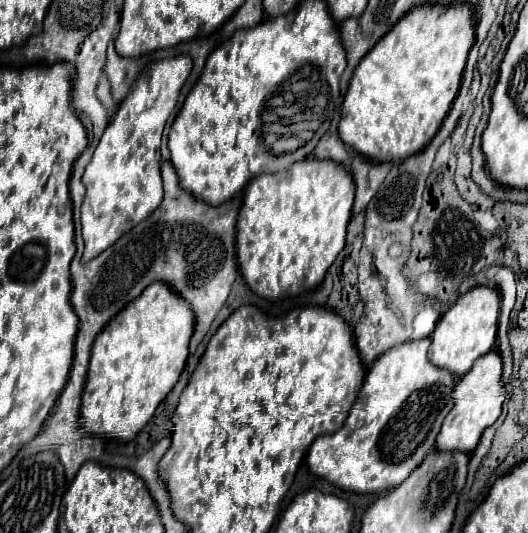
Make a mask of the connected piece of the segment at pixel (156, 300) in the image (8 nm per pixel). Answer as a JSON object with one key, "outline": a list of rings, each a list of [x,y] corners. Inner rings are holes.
{"outline":[[[161,281],[151,283],[135,301],[131,301],[131,305],[127,305],[127,309],[115,315],[109,325],[97,335],[91,349],[91,363],[79,413],[81,431],[89,433],[91,437],[113,437],[119,441],[135,439],[137,433],[153,417],[159,403],[177,383],[189,355],[189,339],[193,335],[193,325],[195,319],[187,301],[181,301],[181,297]]]}

